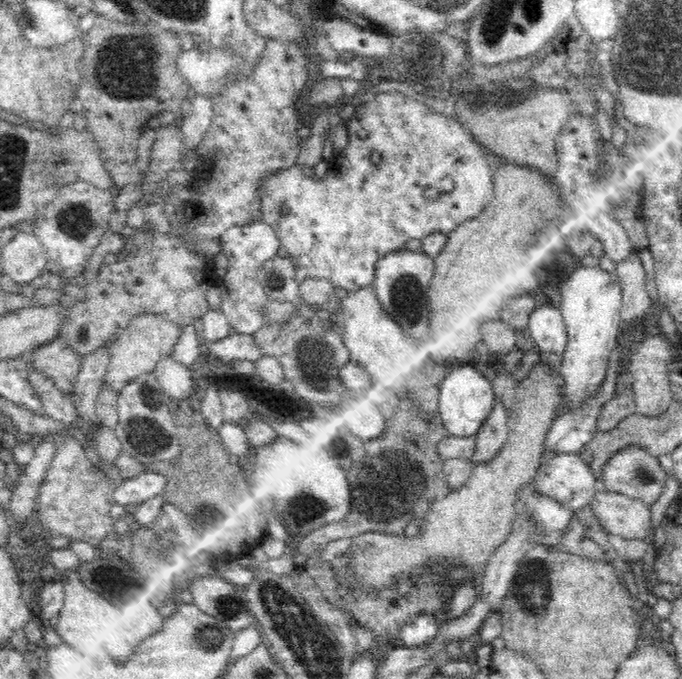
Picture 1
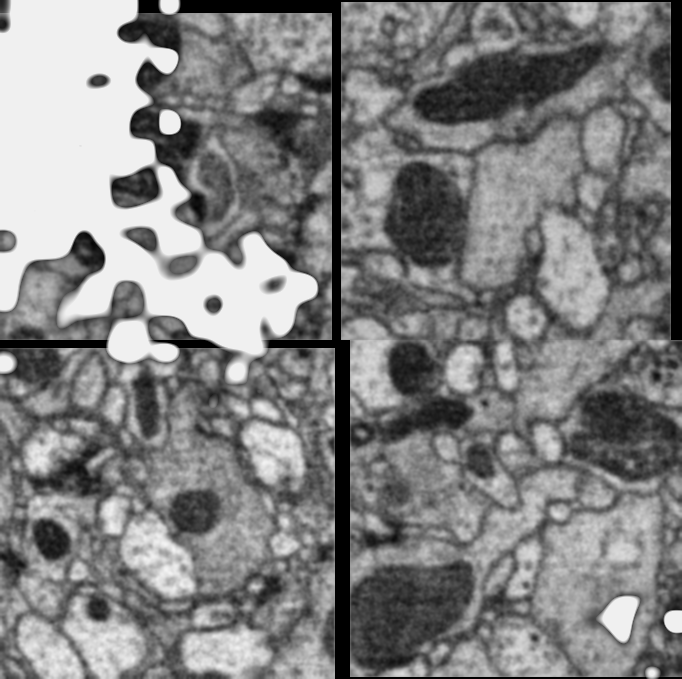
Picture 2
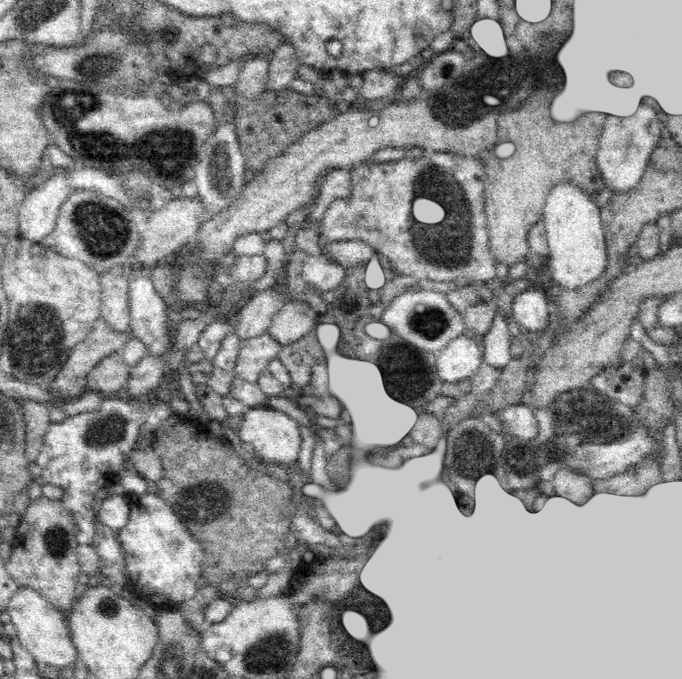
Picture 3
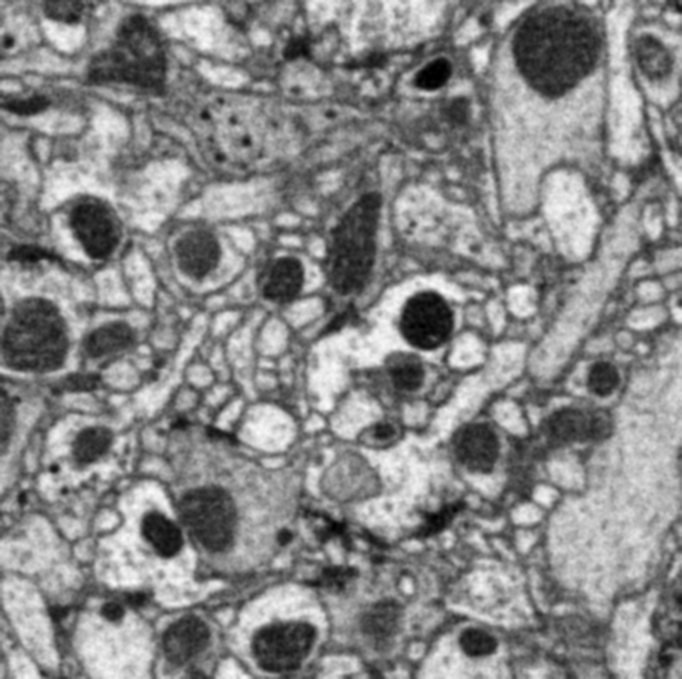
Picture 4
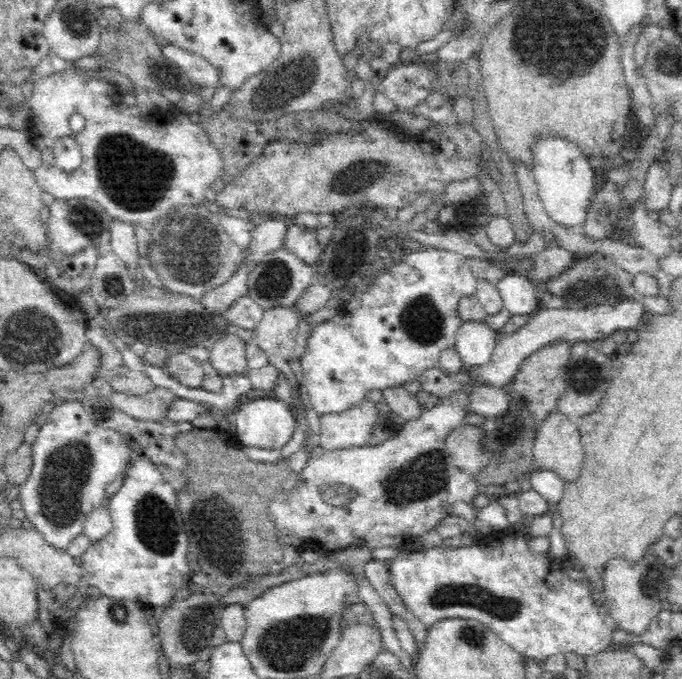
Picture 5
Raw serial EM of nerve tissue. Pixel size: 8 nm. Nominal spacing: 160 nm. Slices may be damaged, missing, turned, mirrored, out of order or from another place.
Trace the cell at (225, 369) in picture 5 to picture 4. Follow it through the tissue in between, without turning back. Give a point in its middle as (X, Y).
(239, 353)

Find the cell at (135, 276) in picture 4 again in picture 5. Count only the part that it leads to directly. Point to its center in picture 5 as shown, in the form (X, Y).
(122, 235)

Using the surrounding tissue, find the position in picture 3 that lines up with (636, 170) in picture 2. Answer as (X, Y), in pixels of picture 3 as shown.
(648, 168)

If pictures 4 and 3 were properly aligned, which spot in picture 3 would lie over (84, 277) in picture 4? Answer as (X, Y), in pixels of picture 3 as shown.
(84, 277)

